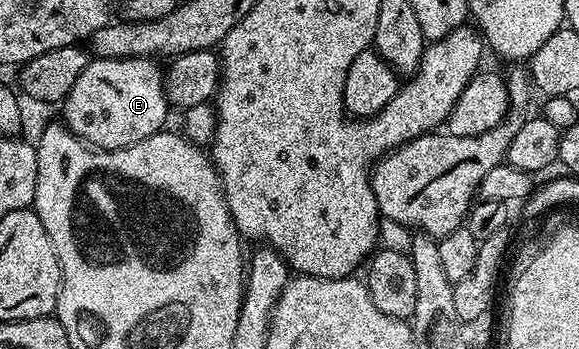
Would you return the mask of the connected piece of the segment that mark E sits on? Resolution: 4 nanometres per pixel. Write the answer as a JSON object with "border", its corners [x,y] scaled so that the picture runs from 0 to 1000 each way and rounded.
{"border":[[[157,166],[149,195],[131,223],[123,261],[104,295],[105,338],[117,372],[154,418],[180,433],[204,433],[249,404],[259,387],[288,361],[287,258],[280,252],[282,195],[271,192],[266,169],[171,169]]]}

